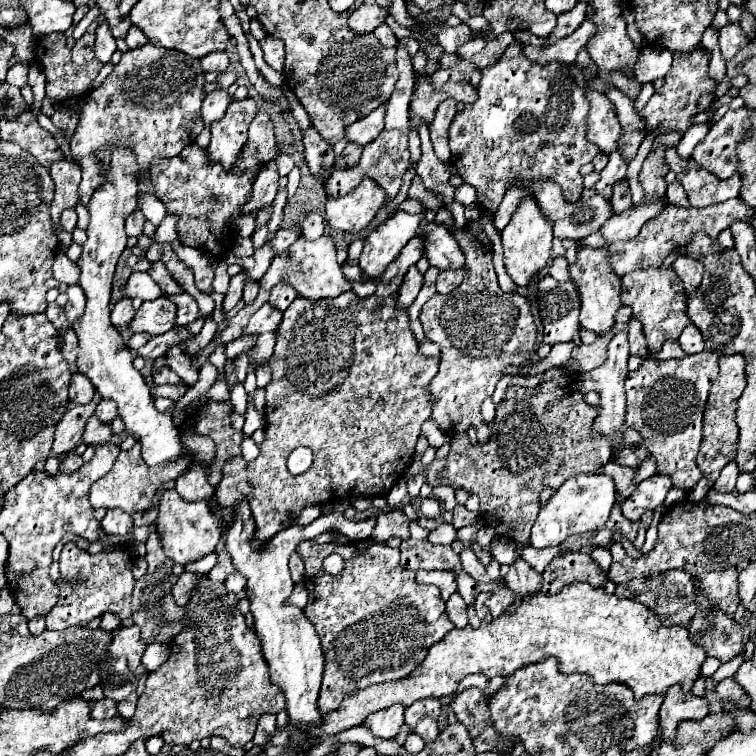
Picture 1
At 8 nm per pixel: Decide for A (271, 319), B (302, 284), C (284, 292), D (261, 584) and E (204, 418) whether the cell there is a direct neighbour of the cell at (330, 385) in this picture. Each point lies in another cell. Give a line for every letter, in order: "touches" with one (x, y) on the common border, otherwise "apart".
A: touches (280, 321)
B: touches (324, 298)
C: touches (290, 303)
D: touches (255, 523)
E: touches (223, 466)

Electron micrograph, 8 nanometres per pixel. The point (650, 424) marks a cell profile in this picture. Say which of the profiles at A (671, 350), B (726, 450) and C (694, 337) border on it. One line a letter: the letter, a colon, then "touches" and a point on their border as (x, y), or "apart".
A: touches (669, 358)
B: touches (702, 426)
C: touches (695, 353)

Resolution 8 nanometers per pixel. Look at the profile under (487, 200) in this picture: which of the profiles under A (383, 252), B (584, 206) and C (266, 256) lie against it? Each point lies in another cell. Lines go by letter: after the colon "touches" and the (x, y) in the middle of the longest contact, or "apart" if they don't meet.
A: apart
B: touches (555, 183)
C: apart

